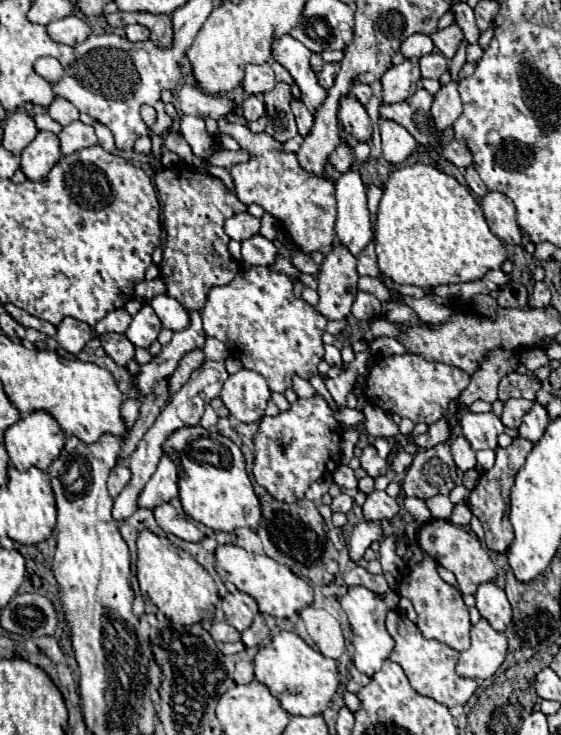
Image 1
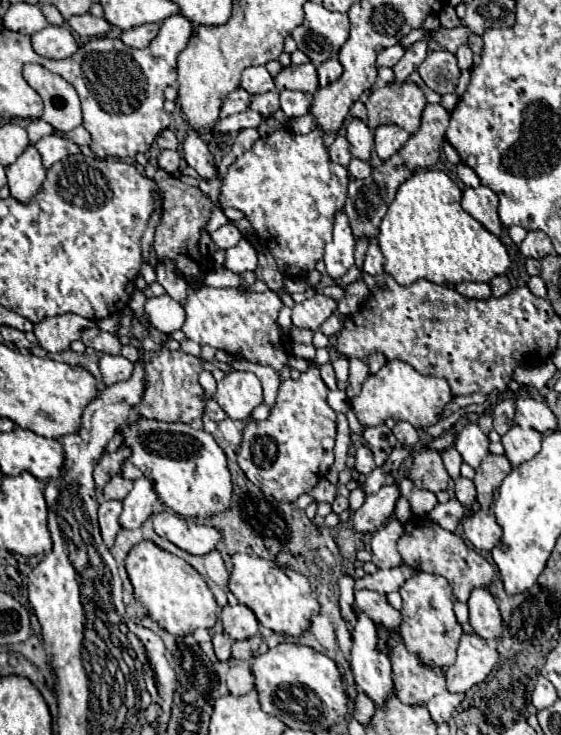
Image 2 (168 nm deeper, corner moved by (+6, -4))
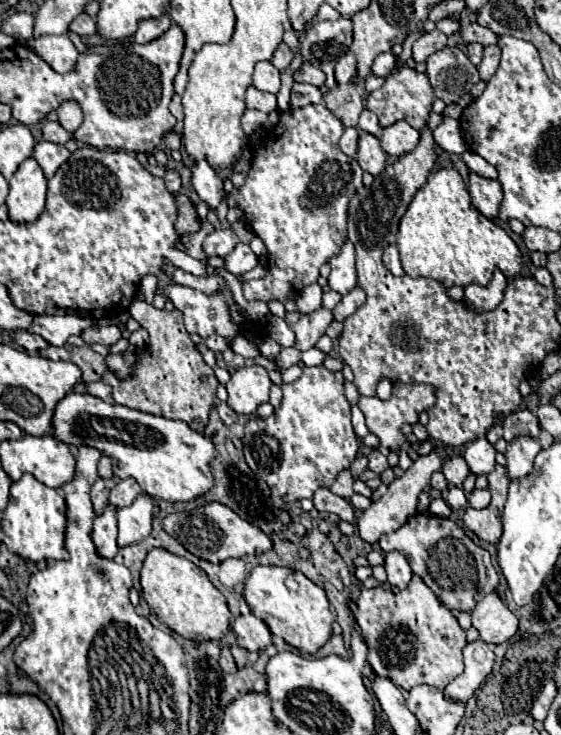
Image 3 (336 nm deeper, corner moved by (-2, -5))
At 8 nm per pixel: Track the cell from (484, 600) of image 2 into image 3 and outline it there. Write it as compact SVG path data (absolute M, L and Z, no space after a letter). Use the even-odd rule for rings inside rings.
M496 592L484 596L472 610L472 626L480 632L480 638L488 644L502 644L510 640L518 630L518 618L498 598Z

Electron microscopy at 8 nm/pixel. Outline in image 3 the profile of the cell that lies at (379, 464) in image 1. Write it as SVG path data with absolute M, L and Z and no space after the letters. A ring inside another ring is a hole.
M372 450L372 454L368 456L368 460L370 460L368 468L372 472L376 472L376 474L382 474L388 468L388 460L386 460L386 456L380 450Z

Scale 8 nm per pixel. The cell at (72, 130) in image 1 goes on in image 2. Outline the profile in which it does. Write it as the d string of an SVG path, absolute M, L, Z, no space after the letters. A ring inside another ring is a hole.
M48 135L48 137L42 137L38 143L36 143L40 155L42 155L42 163L44 167L52 167L54 163L58 163L60 159L64 159L66 155L72 155L72 153L80 153L80 147L76 143L72 143L70 139L66 139L64 135Z

